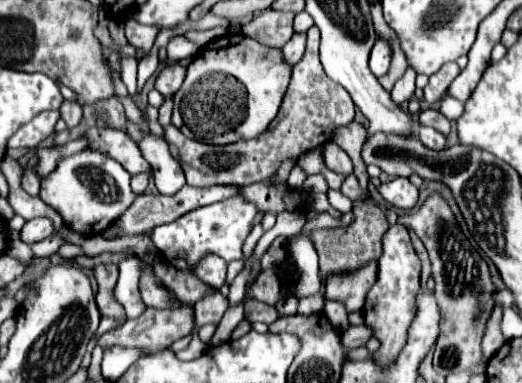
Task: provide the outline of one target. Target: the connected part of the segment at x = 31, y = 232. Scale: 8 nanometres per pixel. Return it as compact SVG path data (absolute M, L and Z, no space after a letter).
M39 217L39 219L31 219L25 223L25 227L21 229L21 241L25 243L33 243L33 241L43 241L47 237L53 235L53 221L47 217Z

